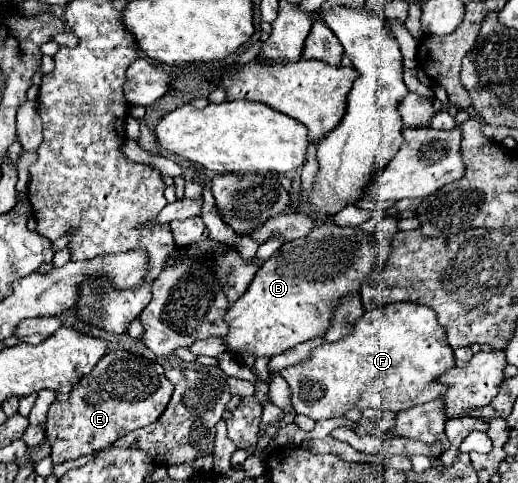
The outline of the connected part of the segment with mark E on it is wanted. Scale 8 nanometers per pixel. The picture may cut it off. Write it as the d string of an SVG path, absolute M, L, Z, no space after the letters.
M126 350L102 356L94 370L74 384L70 398L66 402L54 402L48 410L46 440L52 446L52 462L62 464L66 460L98 452L128 432L154 424L166 410L172 392L174 386L164 376L164 368L158 362L138 358Z

